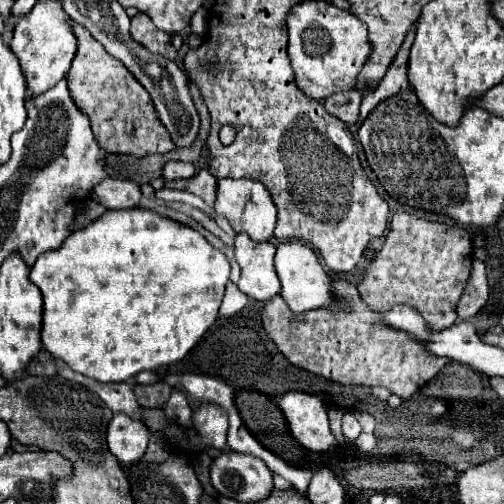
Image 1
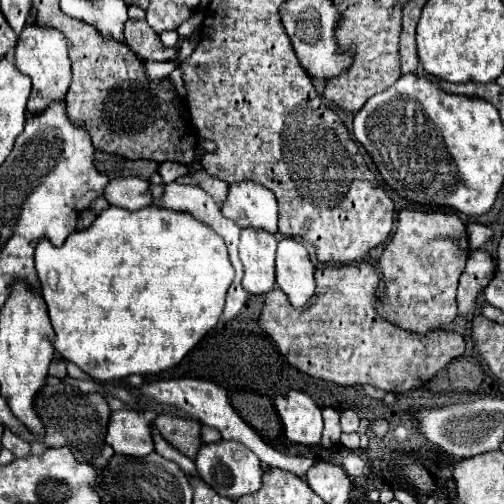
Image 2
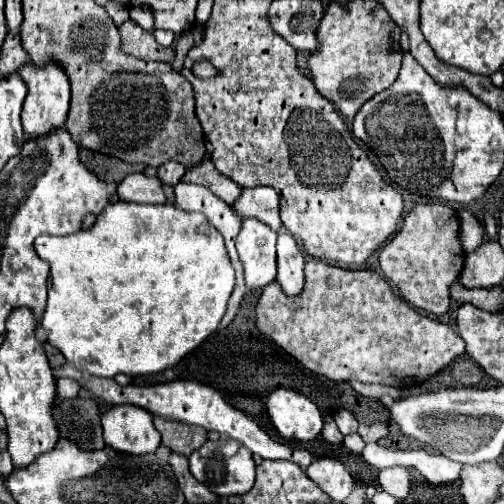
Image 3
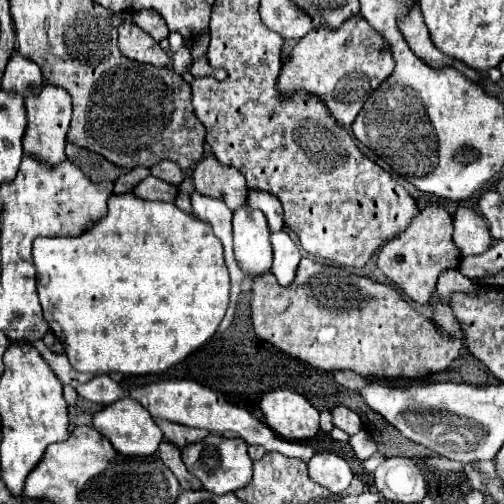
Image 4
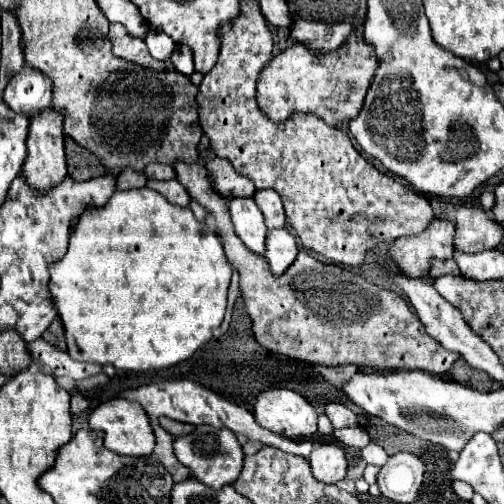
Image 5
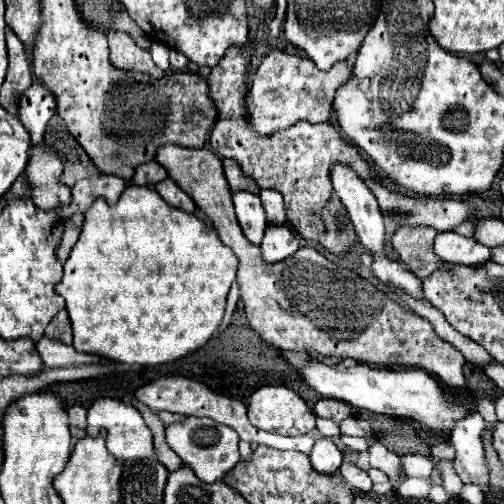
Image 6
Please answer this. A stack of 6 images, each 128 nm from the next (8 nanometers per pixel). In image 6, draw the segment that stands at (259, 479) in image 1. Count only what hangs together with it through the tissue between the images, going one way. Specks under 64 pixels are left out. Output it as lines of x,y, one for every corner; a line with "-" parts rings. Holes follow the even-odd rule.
186,416
182,422
166,426
166,440
170,448
184,460
186,466
194,470
194,474
202,482
216,482
226,476
236,464
238,464
238,436
232,432
232,428
224,424
216,424
214,420
208,418
196,418
196,416

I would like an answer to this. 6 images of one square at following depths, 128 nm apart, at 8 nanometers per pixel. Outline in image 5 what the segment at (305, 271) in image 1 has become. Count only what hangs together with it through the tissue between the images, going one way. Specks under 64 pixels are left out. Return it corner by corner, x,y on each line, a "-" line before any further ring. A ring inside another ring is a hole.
286,228
268,232
264,256
266,256
274,276
284,274
284,270
296,260
296,254
298,254
296,238

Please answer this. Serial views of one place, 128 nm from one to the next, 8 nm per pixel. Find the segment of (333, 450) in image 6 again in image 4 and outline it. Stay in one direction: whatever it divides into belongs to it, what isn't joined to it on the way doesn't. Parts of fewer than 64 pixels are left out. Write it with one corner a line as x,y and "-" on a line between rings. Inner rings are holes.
318,452
308,462
308,472
314,482
328,488
332,494
340,494
352,480
352,470
344,458
334,452

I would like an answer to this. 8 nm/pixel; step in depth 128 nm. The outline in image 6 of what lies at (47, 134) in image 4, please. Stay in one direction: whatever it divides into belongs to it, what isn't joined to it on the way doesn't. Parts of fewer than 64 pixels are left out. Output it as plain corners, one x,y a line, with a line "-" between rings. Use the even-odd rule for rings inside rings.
46,144
36,146
26,166
26,174
28,182
34,188
32,202
40,210
48,212
72,202
72,190
58,180
60,172
62,172
62,162
52,152
52,148
46,148

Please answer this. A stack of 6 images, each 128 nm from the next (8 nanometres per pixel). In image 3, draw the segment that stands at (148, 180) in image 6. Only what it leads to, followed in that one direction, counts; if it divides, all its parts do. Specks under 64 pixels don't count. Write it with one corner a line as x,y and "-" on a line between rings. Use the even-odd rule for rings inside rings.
166,162
166,164
162,164
160,168
158,168
158,178
164,182
164,184
170,184
170,186
176,186
180,180
182,180
182,176
186,174
186,168
182,166
182,164
178,164
178,162

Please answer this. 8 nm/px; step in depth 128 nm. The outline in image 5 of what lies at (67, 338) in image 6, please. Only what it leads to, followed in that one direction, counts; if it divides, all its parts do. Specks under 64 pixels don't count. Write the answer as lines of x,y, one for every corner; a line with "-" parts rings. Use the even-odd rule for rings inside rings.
56,318
56,320
50,324
50,328
42,334
42,338
44,338
46,342
50,342
50,344
58,346
58,348
66,348
66,340
64,340
64,326
60,324
60,318

